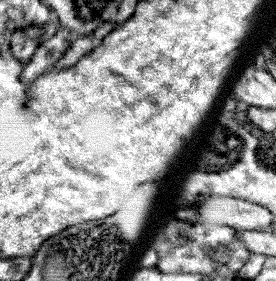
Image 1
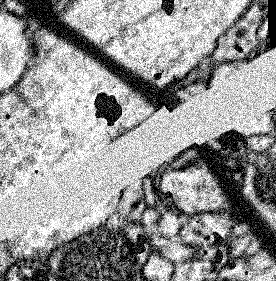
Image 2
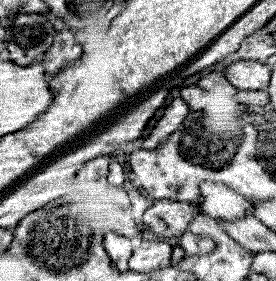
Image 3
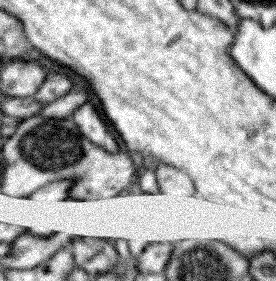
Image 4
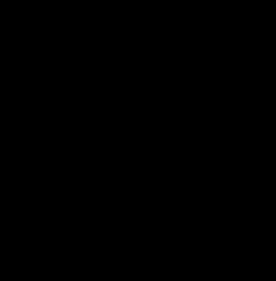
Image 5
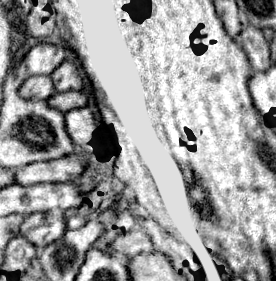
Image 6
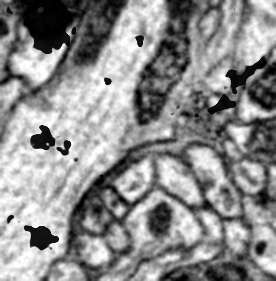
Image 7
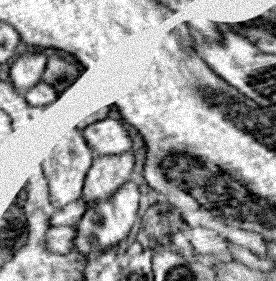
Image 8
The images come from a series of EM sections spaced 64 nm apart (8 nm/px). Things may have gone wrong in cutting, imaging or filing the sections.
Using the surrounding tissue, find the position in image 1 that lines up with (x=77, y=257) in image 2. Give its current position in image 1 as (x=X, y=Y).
(x=68, y=245)

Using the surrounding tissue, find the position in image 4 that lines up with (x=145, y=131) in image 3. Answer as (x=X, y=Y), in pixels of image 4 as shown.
(x=117, y=135)

